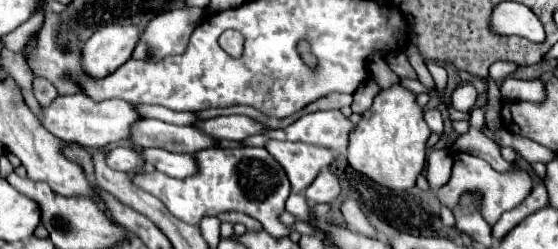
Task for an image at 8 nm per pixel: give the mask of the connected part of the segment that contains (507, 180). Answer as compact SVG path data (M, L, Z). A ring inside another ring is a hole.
M454 153L454 167L452 167L452 177L450 181L436 191L438 203L454 211L456 203L460 201L460 195L464 193L478 193L480 195L480 213L484 219L494 225L504 211L510 211L518 207L531 192L533 179L526 170L520 167L520 171L510 171L510 173L498 173L494 171L484 159L468 155L468 153Z

